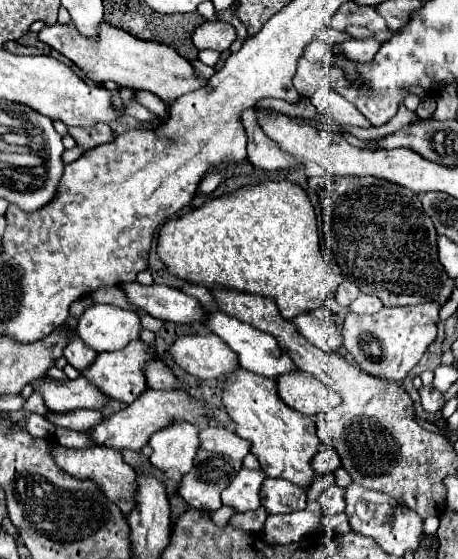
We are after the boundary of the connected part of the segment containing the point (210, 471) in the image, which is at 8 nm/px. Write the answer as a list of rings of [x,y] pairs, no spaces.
[[[207,427],[199,431],[199,453],[195,455],[195,465],[191,473],[181,479],[179,495],[195,509],[215,511],[221,507],[221,491],[231,483],[235,473],[239,473],[243,457],[249,453],[249,441],[237,437],[225,427]]]

